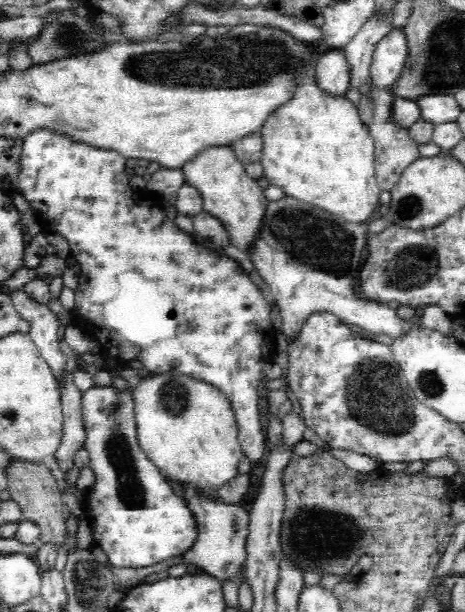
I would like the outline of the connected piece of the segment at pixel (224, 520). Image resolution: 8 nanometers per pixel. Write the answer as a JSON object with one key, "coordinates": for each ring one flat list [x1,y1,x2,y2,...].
{"coordinates":[[187,491,186,504,196,519,197,537,184,555,185,563,193,563,198,570,201,568,221,583,237,578,246,567,246,539,250,522,248,507,223,504,207,495,197,495,195,491]]}

